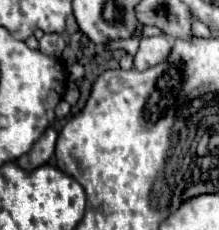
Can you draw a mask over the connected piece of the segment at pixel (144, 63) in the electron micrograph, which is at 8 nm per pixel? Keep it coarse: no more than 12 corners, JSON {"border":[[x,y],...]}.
{"border":[[167,36],[141,38],[133,58],[137,70],[147,70],[171,52]]}

